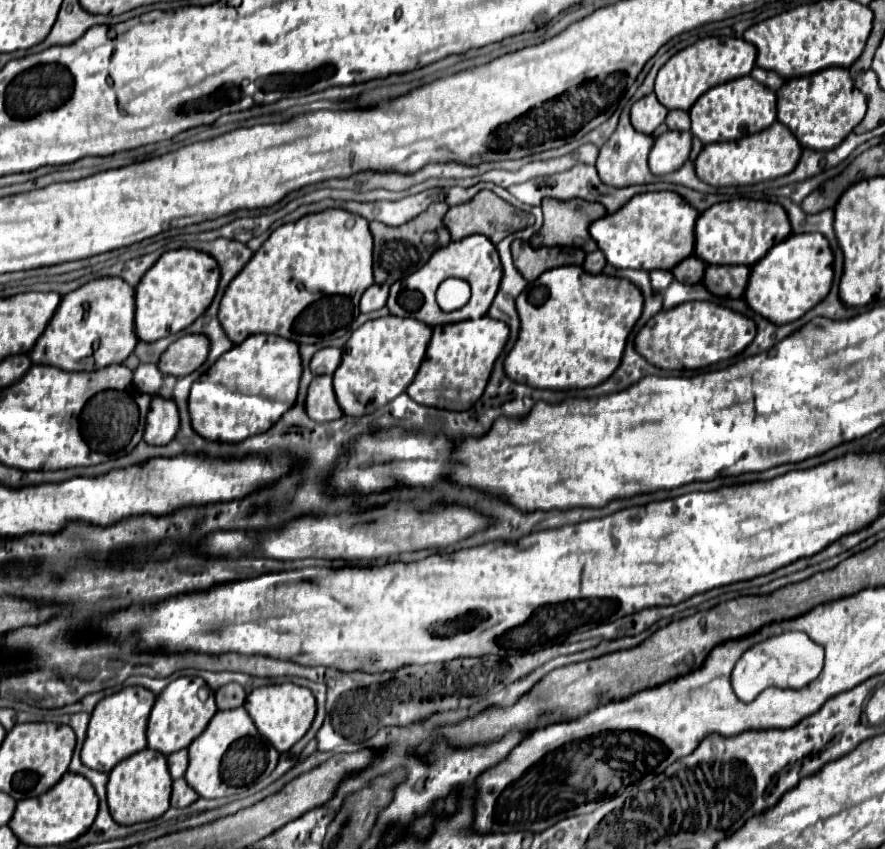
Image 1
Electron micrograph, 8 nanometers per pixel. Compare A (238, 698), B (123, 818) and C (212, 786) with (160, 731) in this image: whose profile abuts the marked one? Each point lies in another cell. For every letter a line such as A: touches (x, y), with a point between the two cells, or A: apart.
A: touches (215, 701)
B: touches (157, 751)
C: touches (202, 730)

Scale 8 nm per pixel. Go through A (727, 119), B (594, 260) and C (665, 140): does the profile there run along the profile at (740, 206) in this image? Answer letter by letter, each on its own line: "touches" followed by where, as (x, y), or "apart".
A: apart
B: apart
C: apart

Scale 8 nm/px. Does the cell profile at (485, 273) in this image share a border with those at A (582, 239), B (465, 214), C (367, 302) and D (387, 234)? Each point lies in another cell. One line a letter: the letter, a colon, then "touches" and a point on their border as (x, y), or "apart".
A: apart
B: touches (476, 234)
C: touches (388, 295)
D: touches (413, 271)

